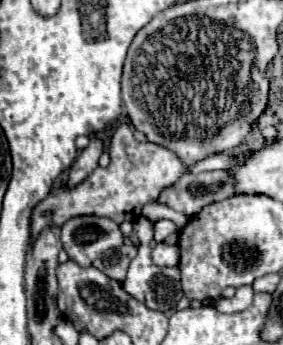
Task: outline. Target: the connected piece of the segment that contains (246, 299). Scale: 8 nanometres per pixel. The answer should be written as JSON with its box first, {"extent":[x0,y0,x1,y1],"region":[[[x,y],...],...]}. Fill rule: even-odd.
{"extent":[216,286,254,312],"region":[[[240,286],[234,294],[234,298],[218,298],[216,302],[216,310],[220,312],[242,312],[252,304],[254,298],[254,290],[252,286]]]}

